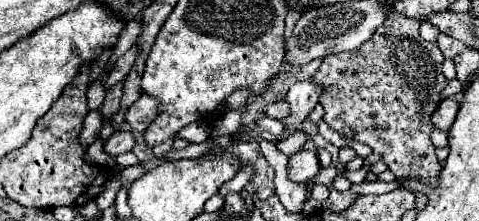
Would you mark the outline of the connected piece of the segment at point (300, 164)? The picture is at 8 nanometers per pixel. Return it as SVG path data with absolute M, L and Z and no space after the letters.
M296 152L288 160L288 178L292 178L292 182L310 182L318 172L316 152Z

